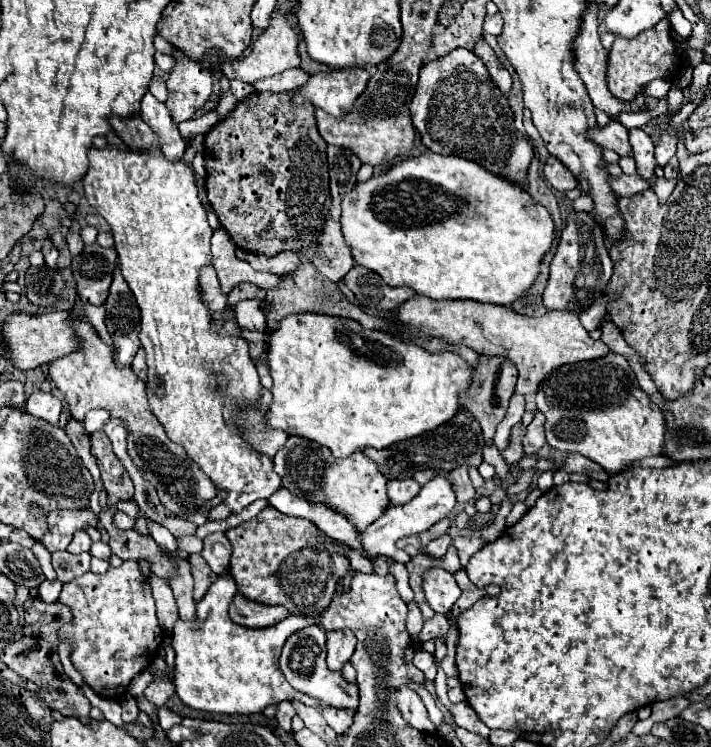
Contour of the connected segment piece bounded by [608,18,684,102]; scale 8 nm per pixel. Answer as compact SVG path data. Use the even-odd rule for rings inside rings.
M664 18L654 28L640 32L634 40L622 40L622 38L614 40L614 46L608 54L608 88L618 100L630 102L636 98L642 86L646 86L652 78L664 78L670 66L678 66L680 60L684 62L682 54L678 56L678 50L672 44L670 24Z

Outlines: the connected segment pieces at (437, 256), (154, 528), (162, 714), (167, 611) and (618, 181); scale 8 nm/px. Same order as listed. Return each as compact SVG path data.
M432 152L410 156L398 164L388 166L384 172L380 172L378 176L372 176L366 182L356 182L354 188L346 192L346 196L342 198L340 224L342 224L342 236L346 238L346 244L352 250L354 262L382 276L382 280L388 286L410 286L414 288L416 294L428 296L432 300L476 300L476 302L492 302L492 304L504 304L504 306L512 304L530 288L530 284L540 272L542 256L548 252L550 242L554 240L554 222L548 210L536 204L526 190L520 190L514 184L508 184L504 178L490 174L488 170L484 170L482 166L470 160L462 160L458 156L438 156Z
M140 512L140 516L138 516L137 519L146 520L146 523L150 529L150 535L160 546L172 552L172 554L178 550L177 545L174 544L176 543L176 539L167 528L148 519L146 516L144 516L144 512Z
M158 708L158 718L160 718L160 726L164 730L182 722L182 718L178 714L174 714L170 708Z
M150 576L148 584L152 588L152 596L156 602L156 614L158 614L158 622L162 626L164 632L170 632L174 622L178 620L178 606L176 600L172 596L172 590L168 586L166 578L158 578L158 576Z
M620 174L620 176L612 176L610 186L618 196L634 196L634 194L640 194L646 188L650 188L650 182L636 176L636 174L632 174L632 176Z

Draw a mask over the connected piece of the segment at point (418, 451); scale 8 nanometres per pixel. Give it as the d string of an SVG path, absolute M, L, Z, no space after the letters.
M466 410L458 412L450 424L442 424L442 428L434 428L434 432L426 432L426 436L418 436L414 440L402 440L402 444L392 444L390 448L376 450L366 448L364 454L378 464L378 470L390 478L412 478L414 472L430 468L438 474L446 474L458 466L480 466L482 464L482 446L484 436L480 424Z

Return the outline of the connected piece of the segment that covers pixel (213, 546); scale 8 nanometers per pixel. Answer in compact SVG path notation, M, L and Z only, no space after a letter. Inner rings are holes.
M214 532L214 534L208 534L204 538L202 558L208 562L212 572L224 574L228 570L230 552L232 552L232 546L230 546L228 538L224 536L224 532Z

